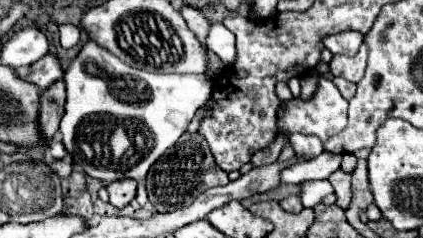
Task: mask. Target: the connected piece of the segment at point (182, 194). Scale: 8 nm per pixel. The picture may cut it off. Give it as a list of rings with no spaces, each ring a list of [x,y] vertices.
[[[185,133],[177,141],[177,145],[173,145],[173,149],[169,149],[169,153],[165,153],[161,159],[157,159],[153,163],[153,167],[147,173],[149,201],[153,203],[155,211],[159,211],[159,213],[169,211],[169,207],[189,205],[205,189],[215,187],[215,185],[225,185],[225,183],[229,183],[227,173],[221,167],[217,167],[217,163],[213,161],[213,155],[209,151],[209,145],[205,145],[205,139],[197,133],[193,133],[193,135]]]

